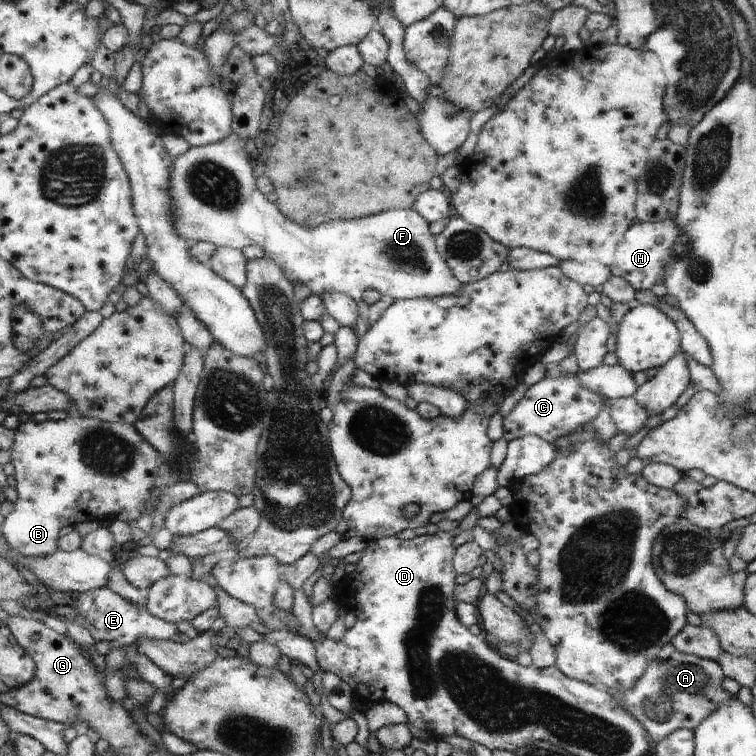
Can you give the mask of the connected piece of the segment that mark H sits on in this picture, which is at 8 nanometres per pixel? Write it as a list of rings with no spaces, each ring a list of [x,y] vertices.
[[[672,218],[661,220],[657,224],[635,220],[619,242],[615,265],[609,265],[606,269],[609,274],[622,278],[634,291],[649,290],[653,284],[662,282],[672,246],[679,237],[680,230]]]

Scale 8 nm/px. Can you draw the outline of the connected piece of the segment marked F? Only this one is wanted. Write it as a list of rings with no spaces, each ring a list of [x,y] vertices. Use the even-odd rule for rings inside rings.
[[[233,131],[230,137],[223,139],[219,142],[211,143],[210,145],[200,147],[189,147],[182,155],[175,158],[171,169],[171,184],[170,194],[174,196],[174,214],[178,216],[178,234],[183,239],[196,240],[198,242],[207,241],[216,244],[218,247],[233,247],[236,249],[242,249],[249,245],[257,245],[263,247],[266,252],[266,256],[272,258],[277,265],[279,265],[287,278],[293,282],[301,282],[312,290],[313,295],[323,296],[325,293],[343,293],[348,294],[356,301],[363,300],[365,292],[369,292],[371,289],[378,290],[384,295],[391,295],[395,300],[399,299],[416,299],[416,298],[439,298],[444,296],[458,295],[464,287],[462,282],[459,282],[458,277],[451,270],[451,267],[447,264],[447,261],[439,254],[438,246],[436,245],[436,235],[431,234],[429,230],[429,221],[423,218],[422,214],[419,214],[415,209],[391,209],[378,215],[369,215],[368,217],[346,220],[346,221],[333,221],[330,223],[322,224],[320,227],[304,227],[302,224],[297,223],[295,220],[285,218],[279,210],[279,205],[276,202],[267,200],[267,196],[263,194],[263,191],[259,190],[257,186],[258,179],[255,179],[255,162],[252,161],[251,156],[247,154],[247,150],[241,146],[241,137]]]

